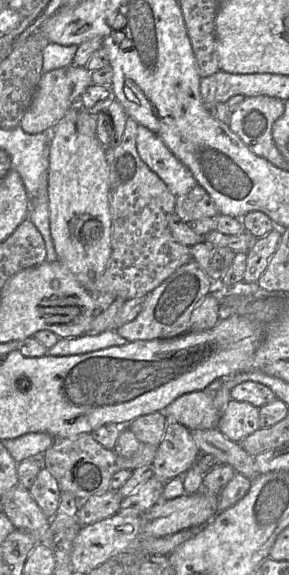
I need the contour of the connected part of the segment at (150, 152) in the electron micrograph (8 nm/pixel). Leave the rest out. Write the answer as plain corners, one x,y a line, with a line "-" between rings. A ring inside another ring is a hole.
143,125
137,129
136,148
141,160
175,196
189,192
197,181
193,174
165,145
162,139

